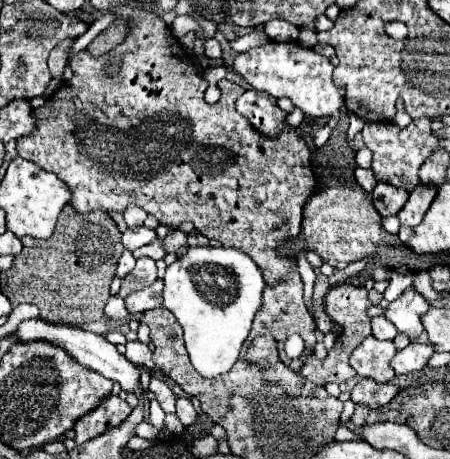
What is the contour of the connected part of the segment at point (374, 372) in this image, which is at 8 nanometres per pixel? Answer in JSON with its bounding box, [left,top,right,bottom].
[350,336,396,382]

